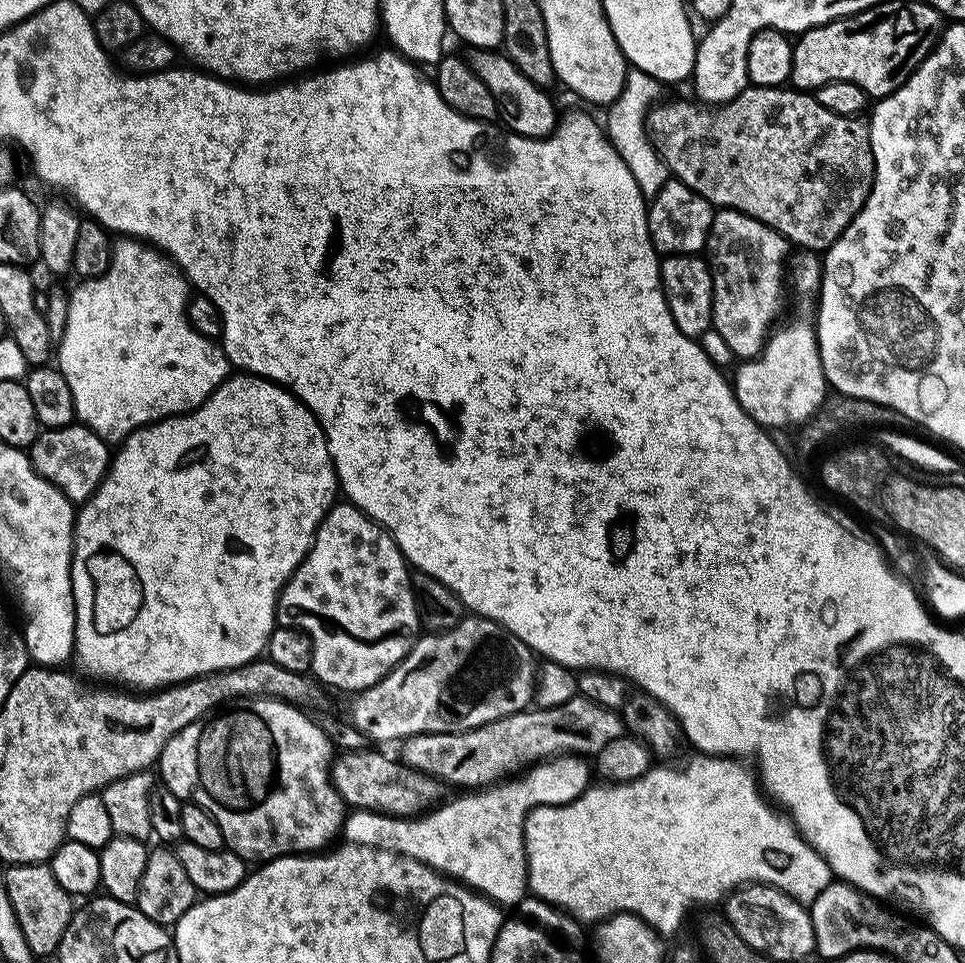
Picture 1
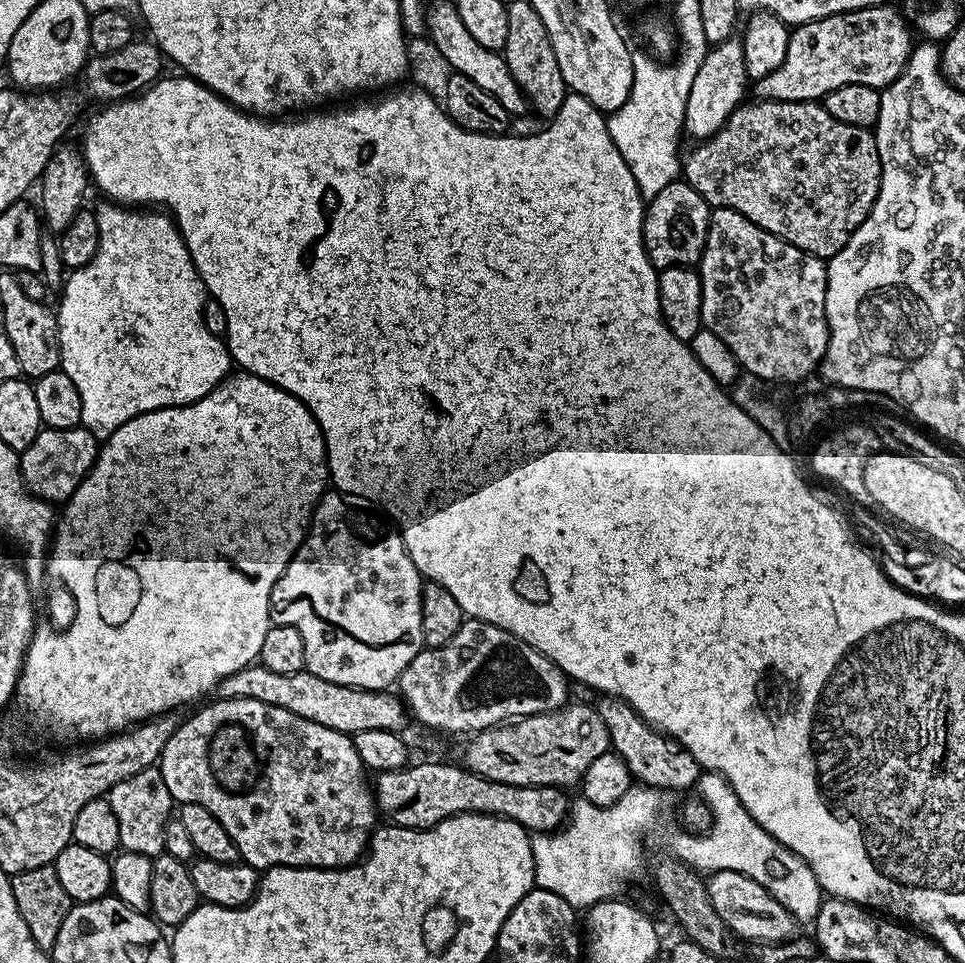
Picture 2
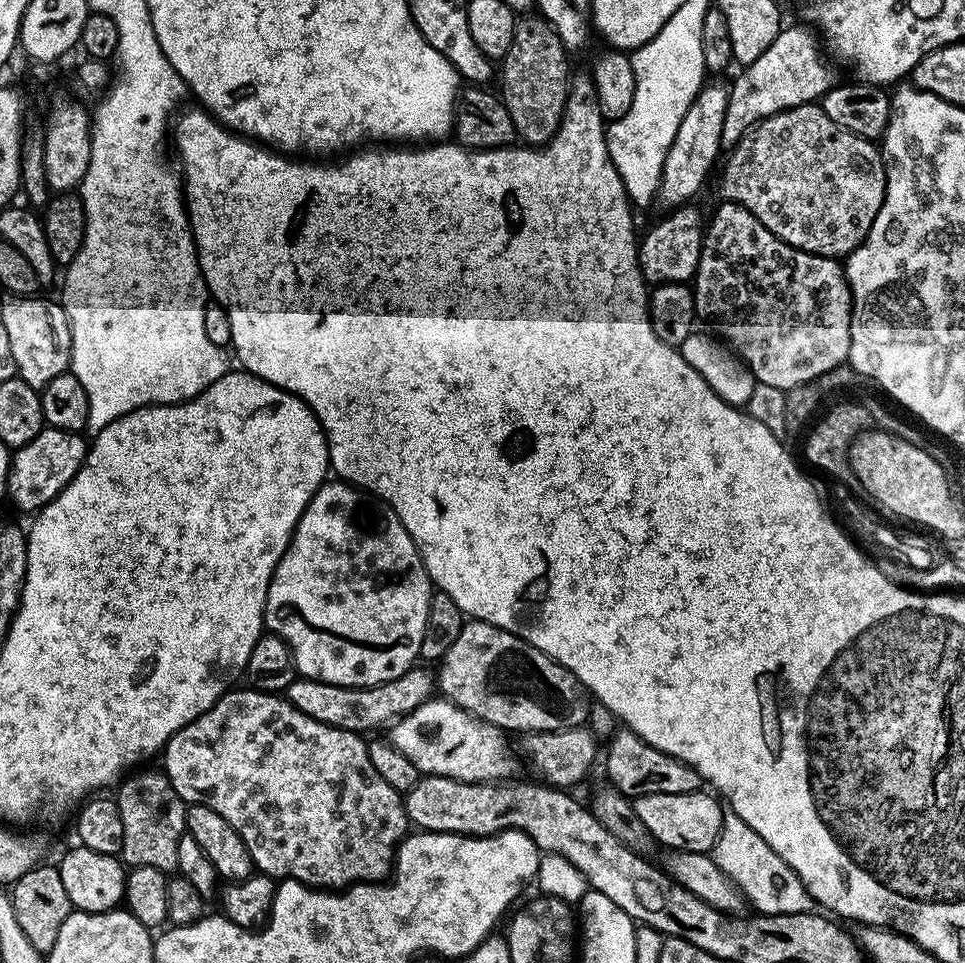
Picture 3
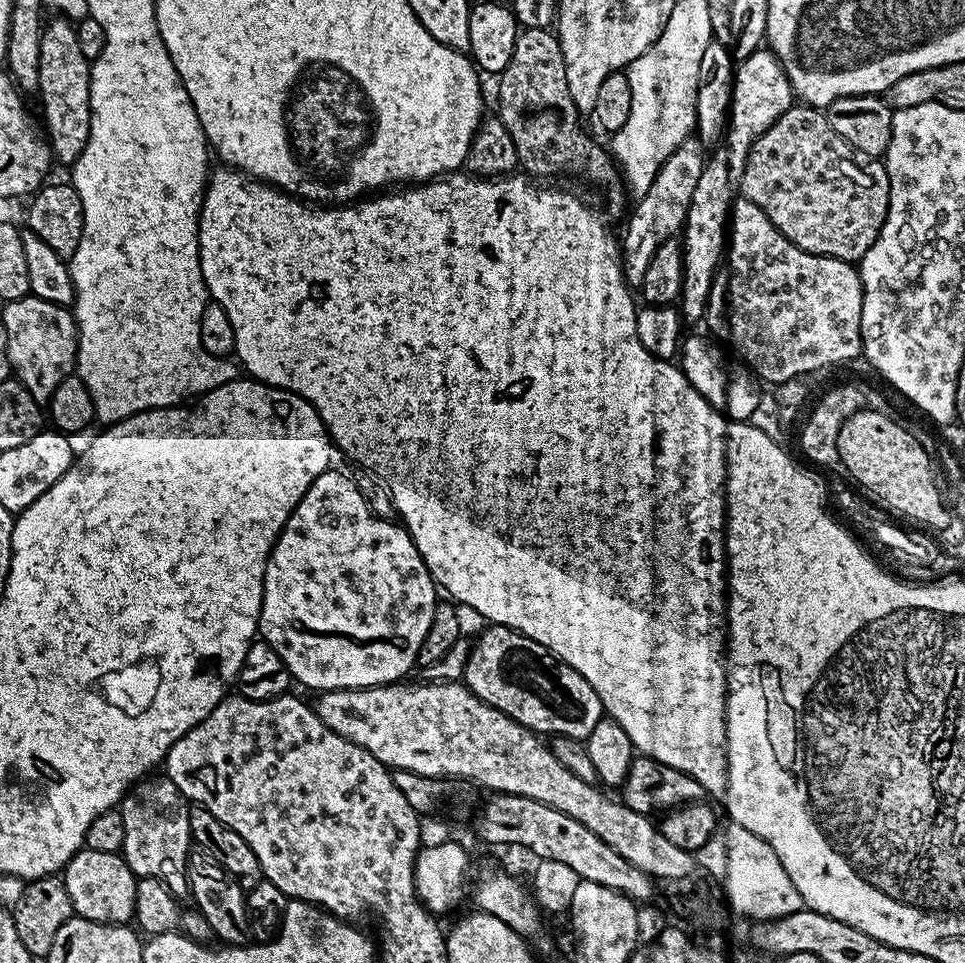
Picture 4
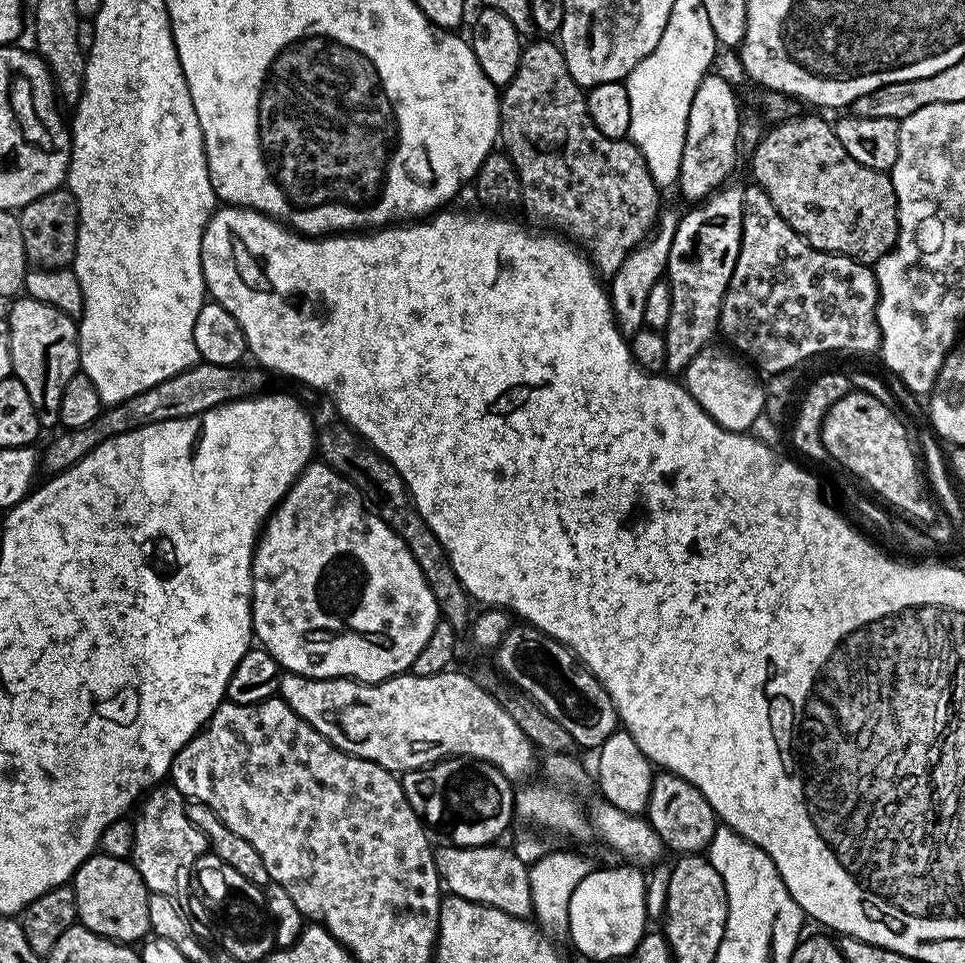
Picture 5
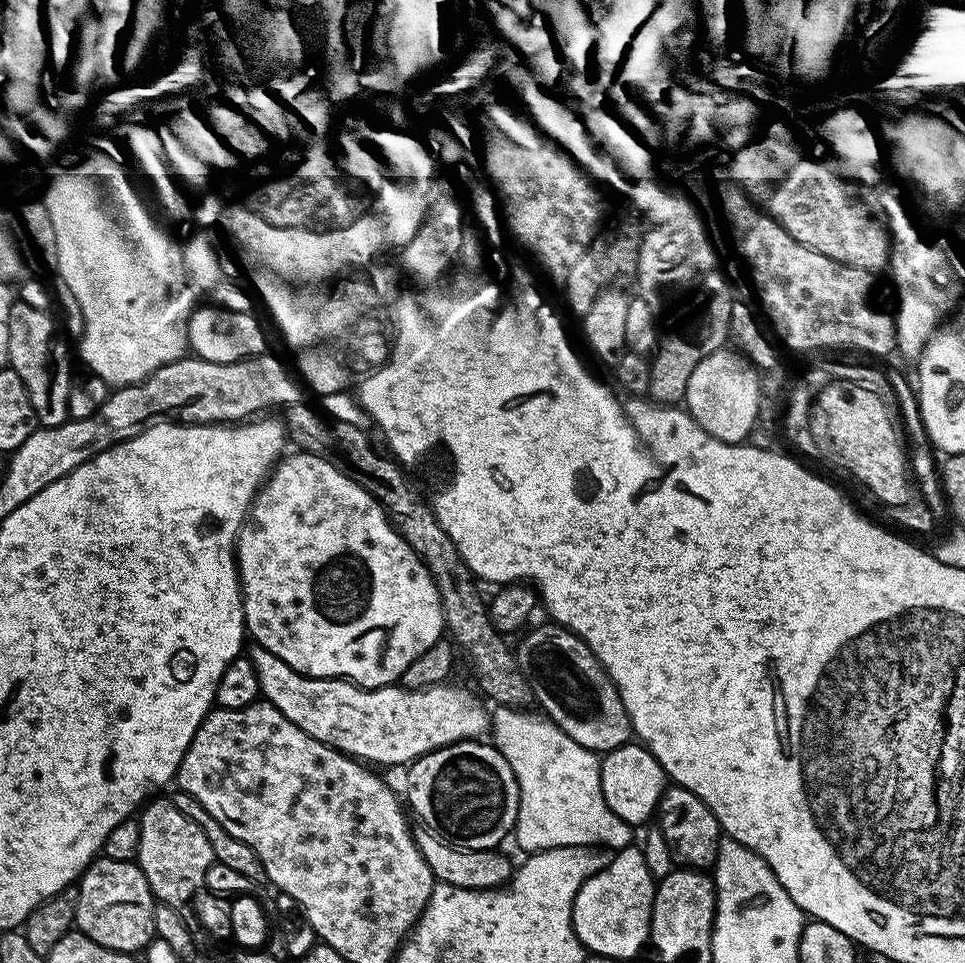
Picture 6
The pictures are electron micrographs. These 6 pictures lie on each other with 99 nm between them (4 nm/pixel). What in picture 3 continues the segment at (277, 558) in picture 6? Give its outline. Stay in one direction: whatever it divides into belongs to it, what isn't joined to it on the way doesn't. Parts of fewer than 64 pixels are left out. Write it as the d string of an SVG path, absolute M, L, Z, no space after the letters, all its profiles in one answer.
M347 482L335 483L321 484L314 494L314 498L310 498L310 502L294 530L288 549L284 551L274 570L266 594L264 627L267 631L278 634L288 643L288 649L292 652L293 665L303 679L321 680L327 684L341 684L347 688L369 688L375 684L390 682L394 678L398 678L407 668L411 668L417 663L422 646L422 634L426 634L426 614L430 610L430 598L434 585L424 568L420 552L416 549L416 543L413 542L406 526L402 526L396 513L387 504L365 494L361 489Z

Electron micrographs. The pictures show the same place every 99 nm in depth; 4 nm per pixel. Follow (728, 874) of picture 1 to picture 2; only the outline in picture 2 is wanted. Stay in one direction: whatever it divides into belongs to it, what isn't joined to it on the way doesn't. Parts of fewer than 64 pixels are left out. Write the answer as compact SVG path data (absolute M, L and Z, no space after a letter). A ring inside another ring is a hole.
M705 771L698 781L698 796L708 804L712 812L712 826L703 834L683 834L676 840L674 855L684 861L689 868L700 874L711 874L722 870L734 870L738 874L746 874L746 878L754 878L790 914L797 922L815 921L822 903L822 889L814 870L797 852L790 851L782 842L762 830L754 818L738 802L738 794L726 782L726 778L719 772ZM632 786L622 798L609 808L599 808L588 800L577 799L571 805L566 823L550 832L542 832L531 837L532 850L536 853L536 884L541 888L558 894L564 901L577 910L587 910L599 900L611 900L624 888L631 876L645 871L644 844L641 841L644 831L652 824L656 808L652 803L658 796L657 789Z

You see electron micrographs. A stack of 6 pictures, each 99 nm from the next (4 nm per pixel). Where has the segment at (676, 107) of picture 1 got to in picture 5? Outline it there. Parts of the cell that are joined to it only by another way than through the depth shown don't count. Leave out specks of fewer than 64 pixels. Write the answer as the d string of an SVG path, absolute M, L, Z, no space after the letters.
M812 114L816 116L799 116L793 115L791 118L781 119L777 128L772 128L763 133L759 144L751 149L752 156L752 176L756 179L756 184L761 188L763 195L774 206L774 210L783 218L787 224L792 227L796 233L803 238L811 248L817 248L819 252L834 252L837 256L849 256L852 260L857 260L860 264L869 266L875 265L886 253L892 251L898 238L898 214L896 213L896 195L894 194L894 186L892 185L892 177L887 172L879 172L878 170L870 170L870 166L862 166L862 162L854 162L854 158L850 158L850 154L846 154L846 146L842 146L842 142L838 142L838 134L835 127L831 123L827 124L823 120L823 115Z

